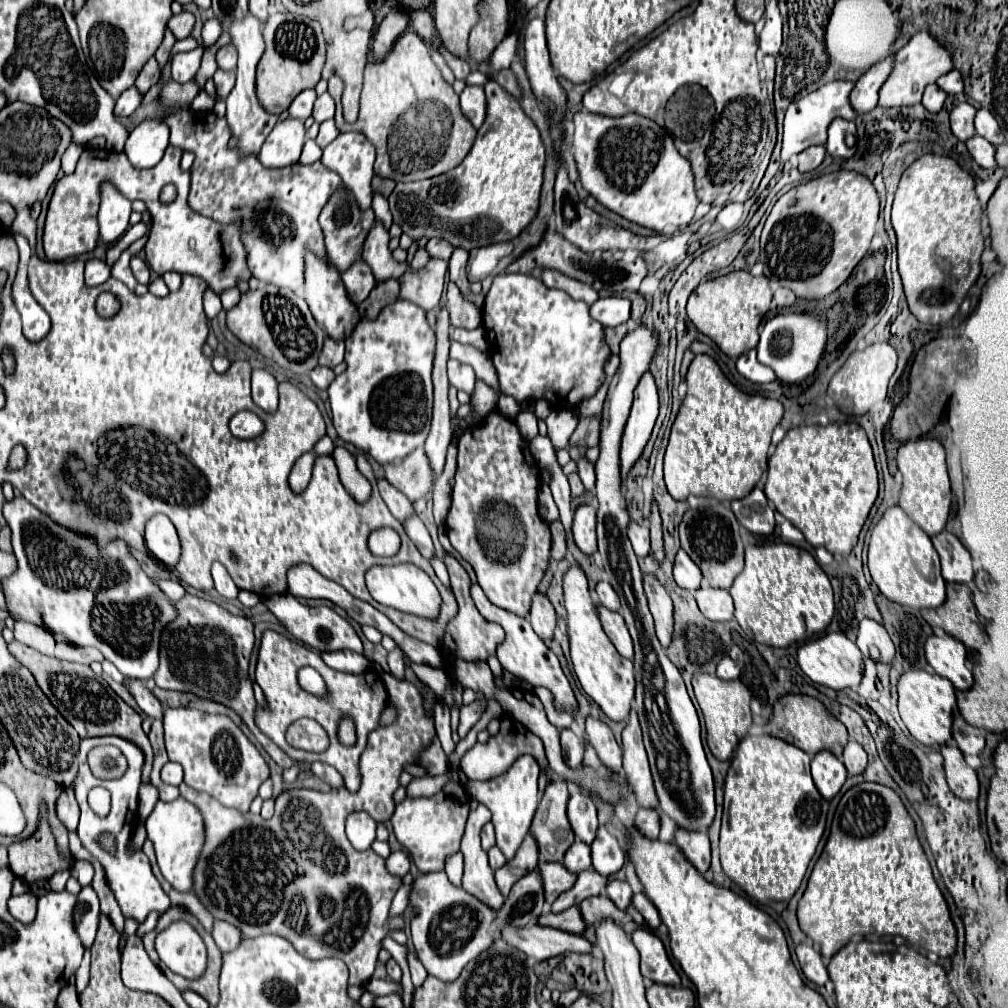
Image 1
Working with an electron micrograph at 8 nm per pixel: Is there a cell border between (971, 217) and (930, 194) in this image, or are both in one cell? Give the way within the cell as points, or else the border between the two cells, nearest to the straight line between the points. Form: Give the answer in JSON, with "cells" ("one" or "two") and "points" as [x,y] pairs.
{"cells":"one","points":[[965,227],[934,204]]}

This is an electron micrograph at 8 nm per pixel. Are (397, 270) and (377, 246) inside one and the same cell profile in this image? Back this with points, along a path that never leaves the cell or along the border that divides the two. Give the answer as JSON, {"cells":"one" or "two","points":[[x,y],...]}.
{"cells":"one","points":[[377,264]]}

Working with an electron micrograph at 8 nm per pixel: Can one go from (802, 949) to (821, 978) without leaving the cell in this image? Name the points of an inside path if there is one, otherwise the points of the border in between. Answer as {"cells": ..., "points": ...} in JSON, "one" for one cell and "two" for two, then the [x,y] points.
{"cells":"one","points":[[815,958]]}

